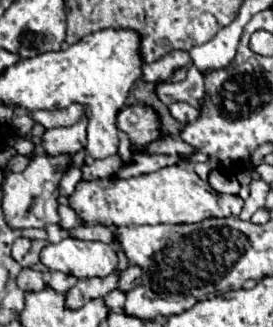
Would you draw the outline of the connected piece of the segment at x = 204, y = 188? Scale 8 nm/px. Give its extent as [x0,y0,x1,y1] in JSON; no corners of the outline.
[68,166,242,226]

